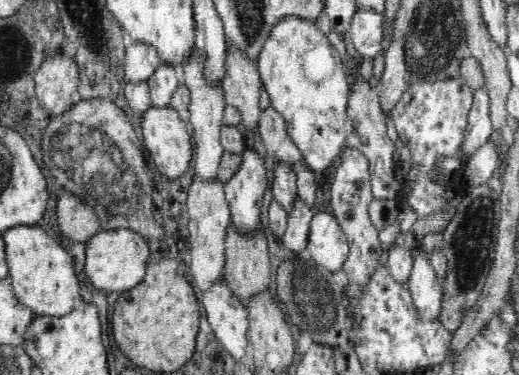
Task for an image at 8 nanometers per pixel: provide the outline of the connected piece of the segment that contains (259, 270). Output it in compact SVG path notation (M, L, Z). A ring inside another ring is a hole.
M231 218L226 235L227 237L223 240L225 252L223 278L226 279L229 289L237 296L241 304L247 307L257 293L268 289L268 284L272 280L266 237L262 231L256 233L255 236L241 236Z

